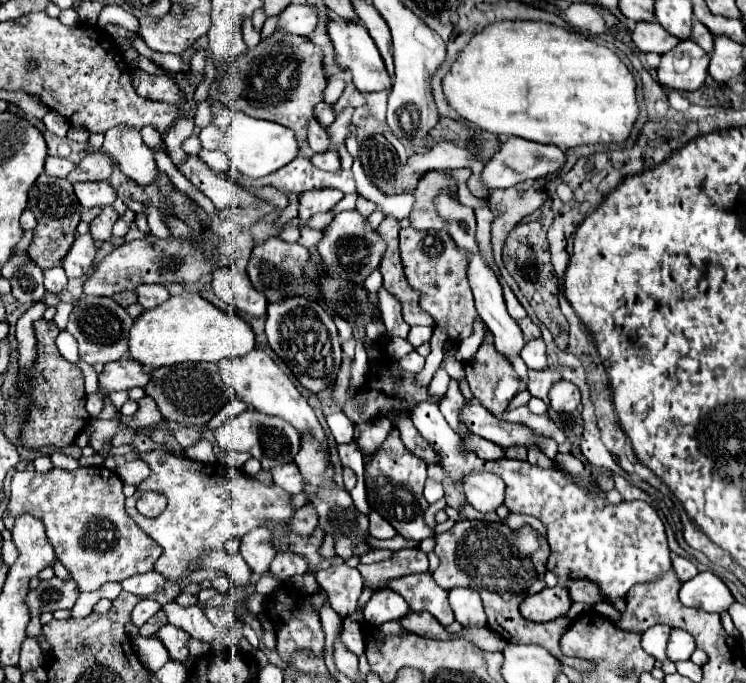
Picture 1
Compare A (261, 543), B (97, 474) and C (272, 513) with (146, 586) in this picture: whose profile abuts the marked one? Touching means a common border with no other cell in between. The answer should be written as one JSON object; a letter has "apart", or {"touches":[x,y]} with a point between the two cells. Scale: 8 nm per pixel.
{"A":"apart","B":{"touches":[136,574]},"C":{"touches":[159,573]}}

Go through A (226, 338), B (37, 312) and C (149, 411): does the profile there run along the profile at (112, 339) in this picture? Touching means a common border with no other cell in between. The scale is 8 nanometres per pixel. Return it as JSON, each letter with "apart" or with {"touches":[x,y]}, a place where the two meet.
{"A":{"touches":[128,337]},"B":"apart","C":"apart"}

